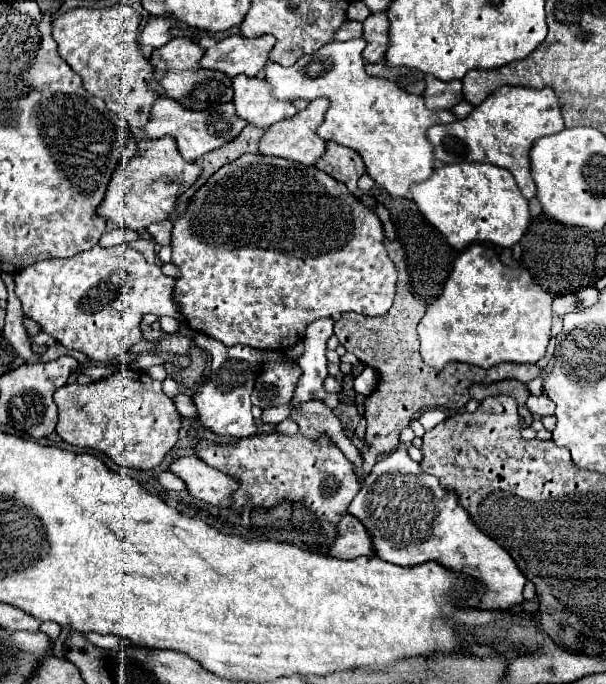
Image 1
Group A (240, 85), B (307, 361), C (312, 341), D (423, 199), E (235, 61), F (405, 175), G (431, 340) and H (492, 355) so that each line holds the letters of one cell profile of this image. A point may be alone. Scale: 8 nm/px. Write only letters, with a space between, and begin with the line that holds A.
A
B C
D
E
F
G H

